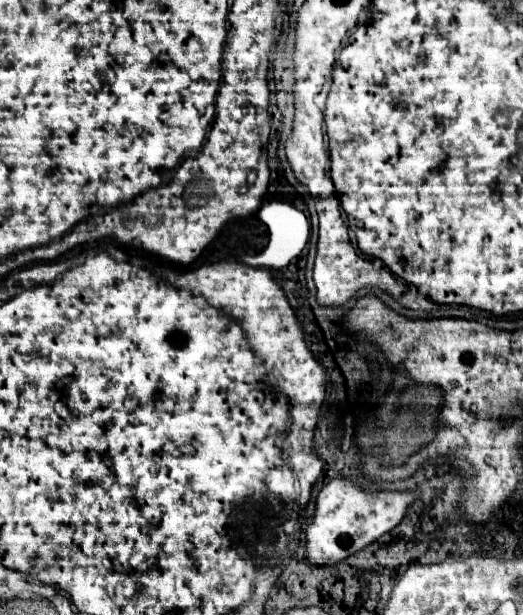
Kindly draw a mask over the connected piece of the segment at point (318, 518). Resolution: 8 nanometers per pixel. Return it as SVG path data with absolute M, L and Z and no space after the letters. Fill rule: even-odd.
M332 480L316 498L316 512L306 530L306 562L310 566L330 566L342 562L400 524L412 502L414 496L410 492L368 494L348 480Z

